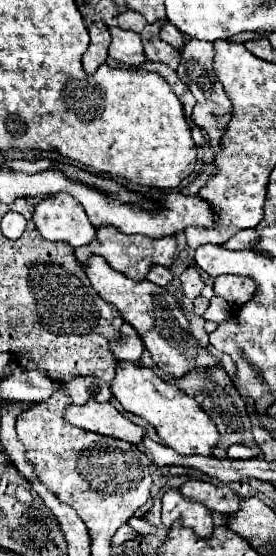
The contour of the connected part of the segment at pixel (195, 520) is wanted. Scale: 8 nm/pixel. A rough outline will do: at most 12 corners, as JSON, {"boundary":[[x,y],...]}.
{"boundary":[[178,490],[162,498],[162,524],[176,520],[202,540],[214,532],[210,510]]}

